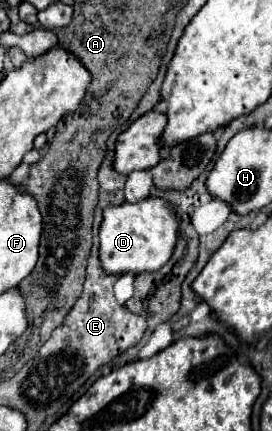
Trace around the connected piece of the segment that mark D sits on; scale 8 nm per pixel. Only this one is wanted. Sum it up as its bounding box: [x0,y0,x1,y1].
[99,198,179,274]

